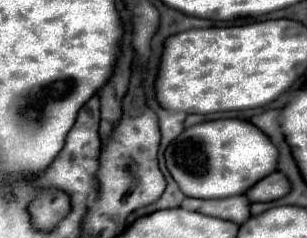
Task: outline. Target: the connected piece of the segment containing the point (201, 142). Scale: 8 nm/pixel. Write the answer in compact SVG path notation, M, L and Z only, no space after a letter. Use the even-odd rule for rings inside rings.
M242 119L204 121L190 129L184 129L182 135L168 145L164 157L168 171L180 185L182 193L196 199L224 199L230 195L244 195L250 187L254 187L254 183L258 183L258 179L264 179L278 169L278 149L270 141L270 137L262 133L256 125Z

